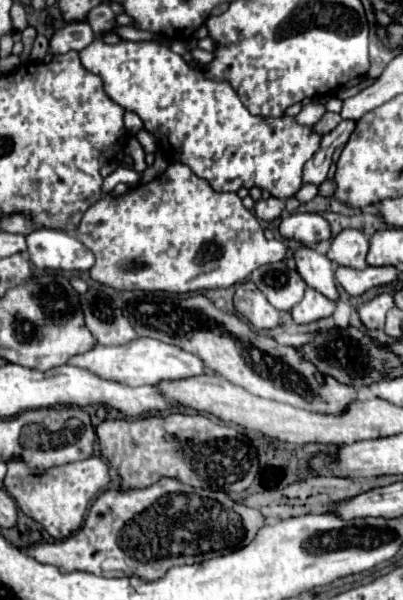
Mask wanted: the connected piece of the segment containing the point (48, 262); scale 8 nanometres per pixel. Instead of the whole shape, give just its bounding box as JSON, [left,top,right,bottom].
[26,228,94,270]

